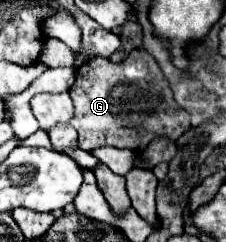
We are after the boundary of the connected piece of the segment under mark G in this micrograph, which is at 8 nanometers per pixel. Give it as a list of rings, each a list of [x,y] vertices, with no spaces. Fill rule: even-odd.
[[[132,50],[122,64],[106,58],[90,58],[76,70],[76,82],[68,92],[76,110],[70,124],[78,132],[82,150],[114,146],[142,154],[154,138],[176,140],[190,128],[188,112],[174,102],[160,66],[144,50]]]

